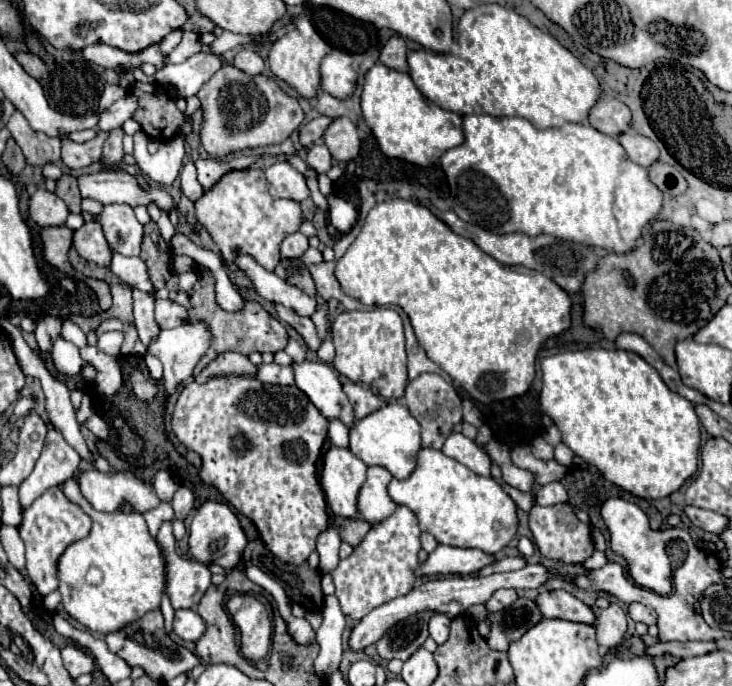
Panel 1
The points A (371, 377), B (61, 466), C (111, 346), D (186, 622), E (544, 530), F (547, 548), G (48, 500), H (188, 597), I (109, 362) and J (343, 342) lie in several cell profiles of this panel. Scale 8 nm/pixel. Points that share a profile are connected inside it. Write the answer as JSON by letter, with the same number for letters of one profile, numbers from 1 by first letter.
{"A":1,"B":2,"C":3,"D":4,"E":5,"F":5,"G":6,"H":7,"I":8,"J":1}

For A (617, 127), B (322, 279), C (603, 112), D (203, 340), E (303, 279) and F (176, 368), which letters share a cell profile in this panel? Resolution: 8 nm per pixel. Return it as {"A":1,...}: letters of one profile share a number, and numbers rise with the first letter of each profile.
{"A":1,"B":2,"C":1,"D":3,"E":4,"F":3}

